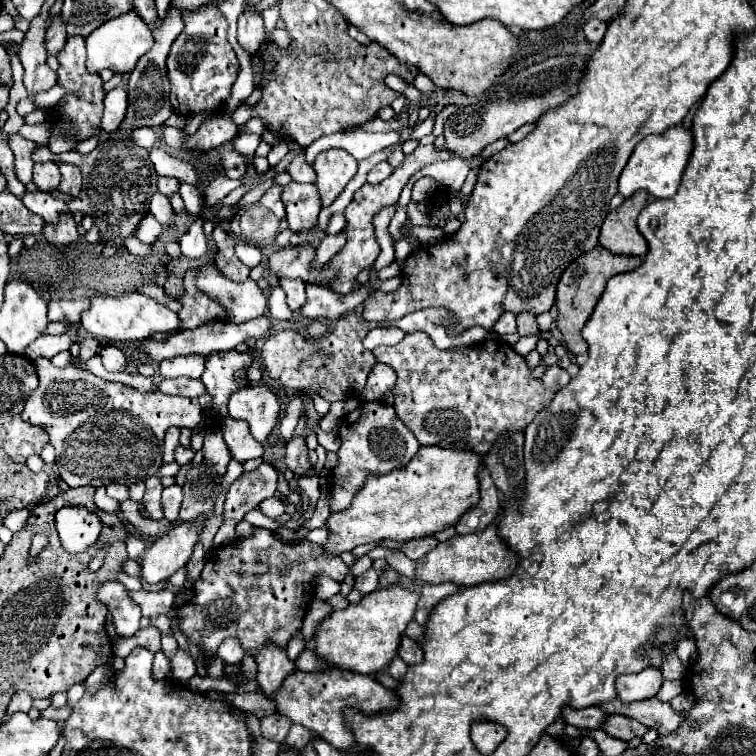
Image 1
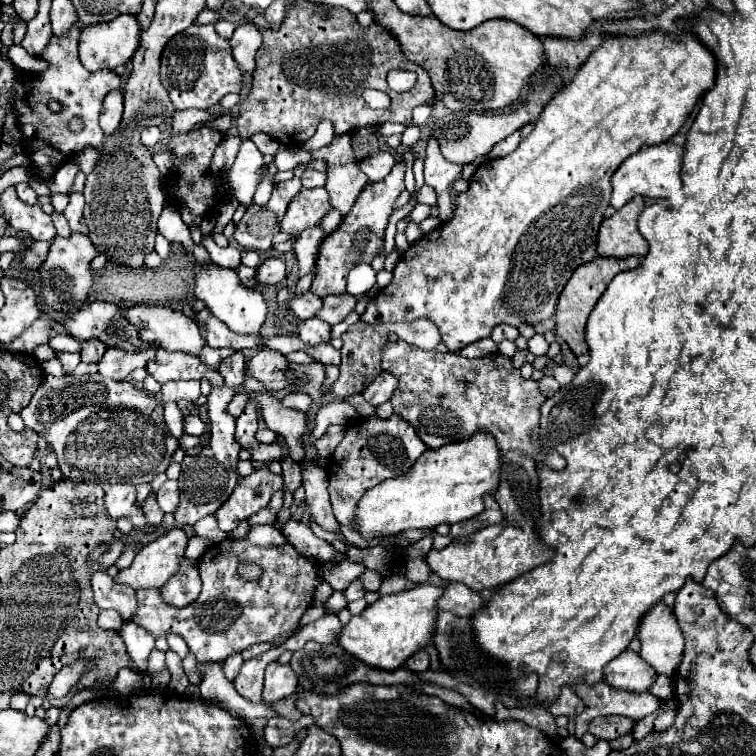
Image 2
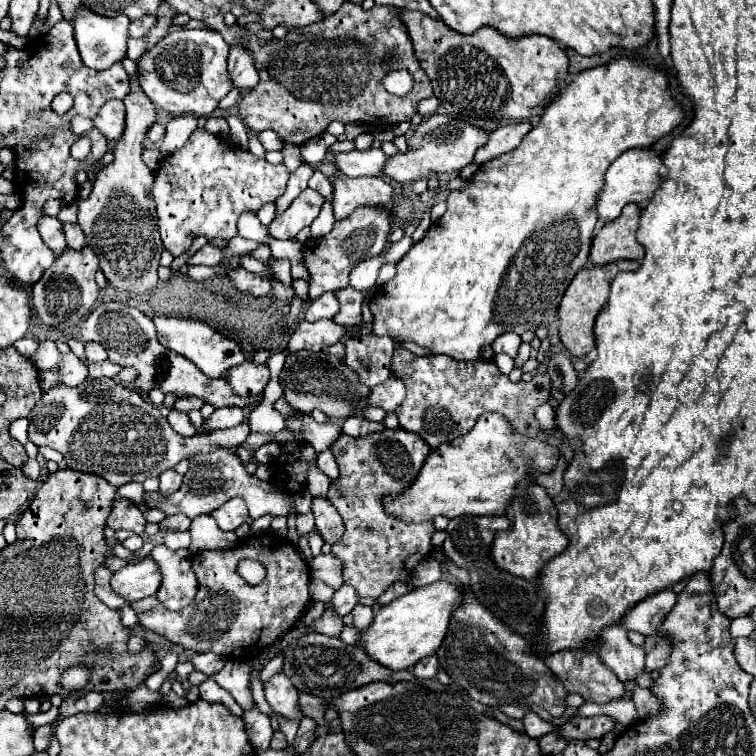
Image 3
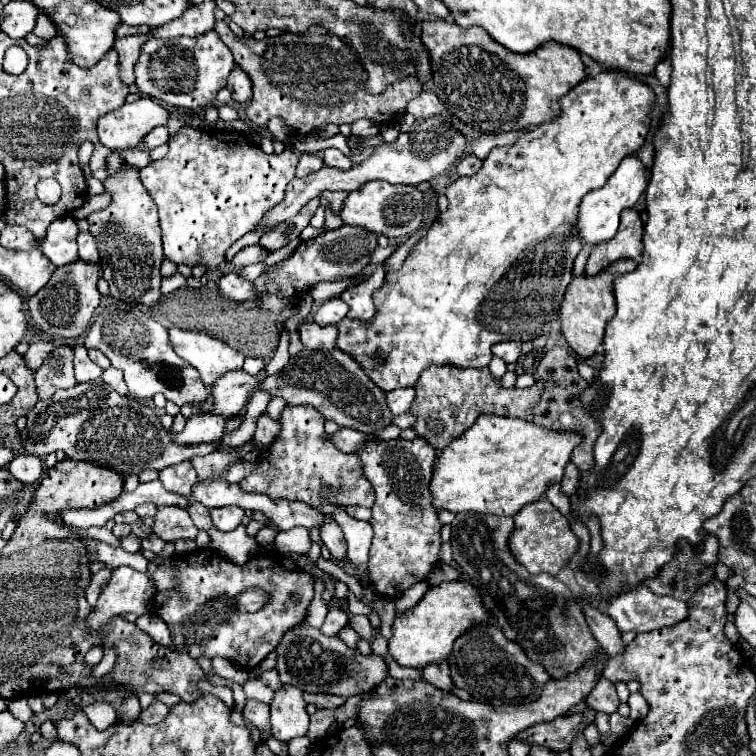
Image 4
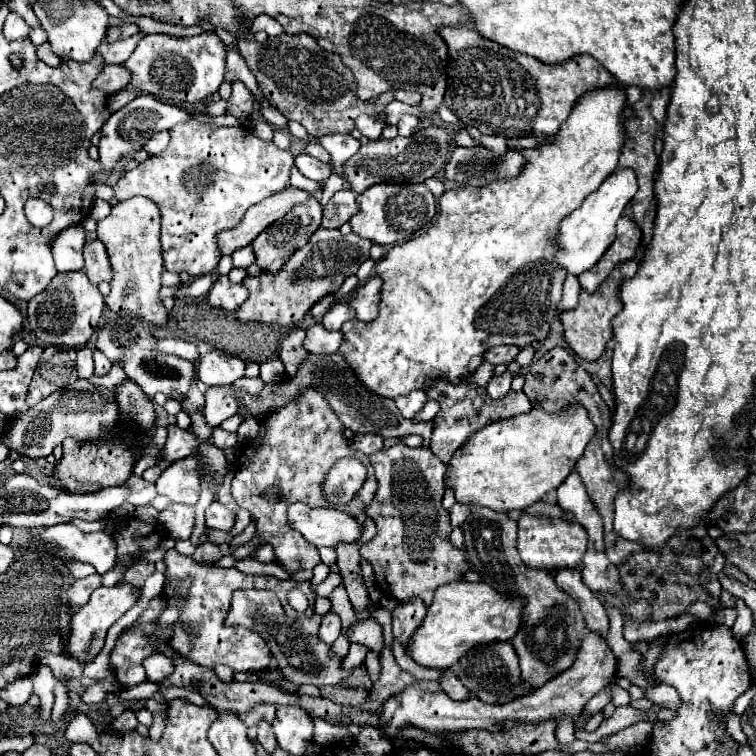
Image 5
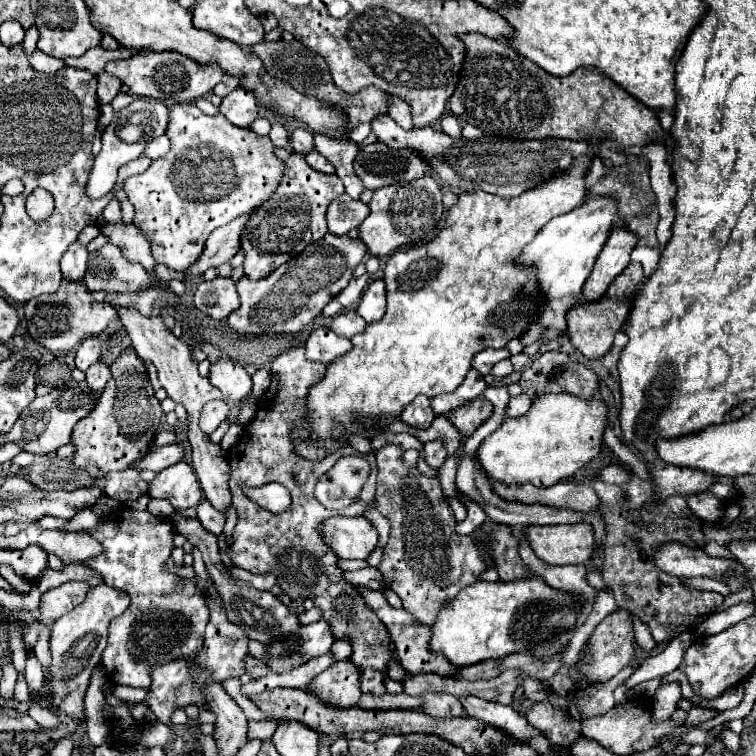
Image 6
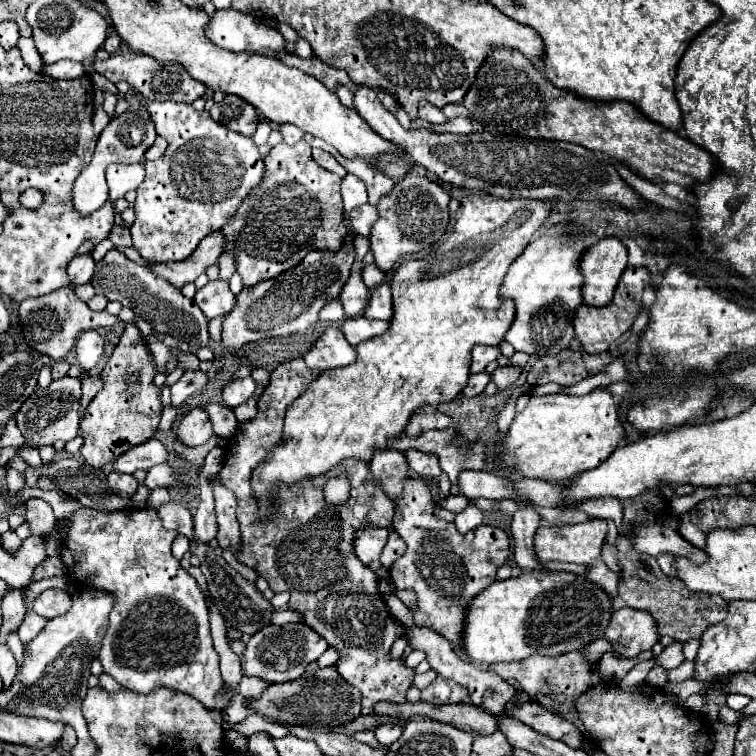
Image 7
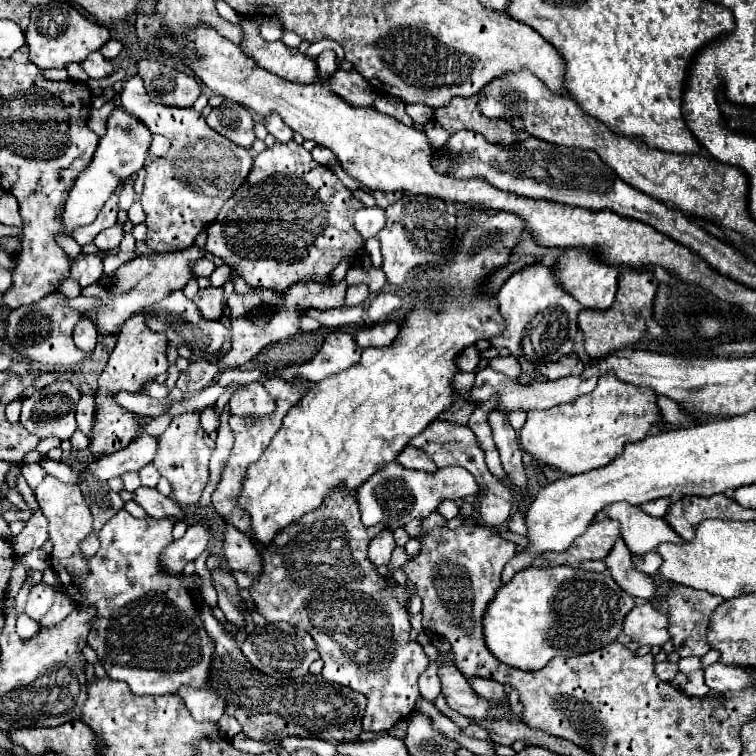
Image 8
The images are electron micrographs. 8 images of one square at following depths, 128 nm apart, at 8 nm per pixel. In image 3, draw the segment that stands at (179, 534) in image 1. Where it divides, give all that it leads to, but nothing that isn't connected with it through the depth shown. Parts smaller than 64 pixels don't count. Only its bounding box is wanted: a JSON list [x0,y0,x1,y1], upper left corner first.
[112,556,162,604]

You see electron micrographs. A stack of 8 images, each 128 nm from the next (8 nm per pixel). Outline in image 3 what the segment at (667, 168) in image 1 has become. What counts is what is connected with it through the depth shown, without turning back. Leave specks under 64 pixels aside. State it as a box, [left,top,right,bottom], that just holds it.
[596,148,662,222]

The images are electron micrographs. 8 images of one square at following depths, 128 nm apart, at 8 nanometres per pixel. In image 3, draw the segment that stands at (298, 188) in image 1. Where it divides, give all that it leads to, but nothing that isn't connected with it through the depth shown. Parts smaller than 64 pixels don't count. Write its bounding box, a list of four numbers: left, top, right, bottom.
[268,188,324,240]

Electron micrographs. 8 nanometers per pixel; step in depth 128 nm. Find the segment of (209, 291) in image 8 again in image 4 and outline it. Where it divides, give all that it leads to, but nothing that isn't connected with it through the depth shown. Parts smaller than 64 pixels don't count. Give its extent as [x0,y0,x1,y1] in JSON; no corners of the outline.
[218,272,254,302]

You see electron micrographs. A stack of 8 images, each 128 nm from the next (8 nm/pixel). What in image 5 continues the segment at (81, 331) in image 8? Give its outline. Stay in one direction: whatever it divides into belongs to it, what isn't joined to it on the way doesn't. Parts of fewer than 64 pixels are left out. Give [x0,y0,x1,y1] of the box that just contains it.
[76,346,94,378]

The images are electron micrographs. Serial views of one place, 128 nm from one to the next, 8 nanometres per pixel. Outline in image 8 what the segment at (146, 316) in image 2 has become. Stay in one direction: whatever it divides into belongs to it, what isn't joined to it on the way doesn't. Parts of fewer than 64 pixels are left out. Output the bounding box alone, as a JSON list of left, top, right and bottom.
[230,382,276,420]

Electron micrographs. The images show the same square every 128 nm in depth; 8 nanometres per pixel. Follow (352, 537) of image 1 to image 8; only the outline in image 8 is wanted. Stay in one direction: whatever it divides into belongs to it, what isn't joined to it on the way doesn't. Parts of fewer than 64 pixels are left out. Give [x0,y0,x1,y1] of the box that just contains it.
[520,372,662,474]

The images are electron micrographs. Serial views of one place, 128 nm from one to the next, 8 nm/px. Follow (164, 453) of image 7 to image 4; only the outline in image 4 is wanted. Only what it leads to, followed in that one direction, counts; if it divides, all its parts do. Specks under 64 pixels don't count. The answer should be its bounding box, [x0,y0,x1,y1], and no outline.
[168,414,224,446]

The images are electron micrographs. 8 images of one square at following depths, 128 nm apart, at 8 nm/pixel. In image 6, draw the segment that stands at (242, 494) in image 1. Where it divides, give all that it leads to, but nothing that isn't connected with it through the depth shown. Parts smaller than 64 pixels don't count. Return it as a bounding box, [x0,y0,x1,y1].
[196,498,226,536]

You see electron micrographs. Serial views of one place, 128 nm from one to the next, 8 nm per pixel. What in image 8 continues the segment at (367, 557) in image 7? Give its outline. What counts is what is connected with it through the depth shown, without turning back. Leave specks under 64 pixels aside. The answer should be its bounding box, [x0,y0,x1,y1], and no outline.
[368,530,396,566]

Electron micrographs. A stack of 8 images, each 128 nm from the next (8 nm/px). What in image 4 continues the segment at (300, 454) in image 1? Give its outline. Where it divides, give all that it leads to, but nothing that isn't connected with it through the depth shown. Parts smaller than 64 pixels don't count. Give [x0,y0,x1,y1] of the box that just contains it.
[320,514,346,562]

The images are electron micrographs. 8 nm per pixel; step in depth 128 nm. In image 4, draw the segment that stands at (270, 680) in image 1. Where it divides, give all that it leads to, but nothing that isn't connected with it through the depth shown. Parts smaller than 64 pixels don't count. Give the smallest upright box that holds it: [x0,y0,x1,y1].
[270,686,310,742]

